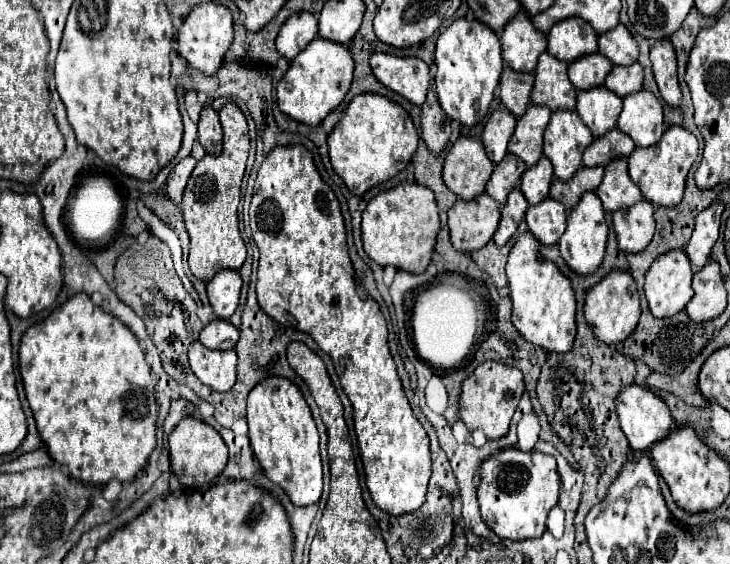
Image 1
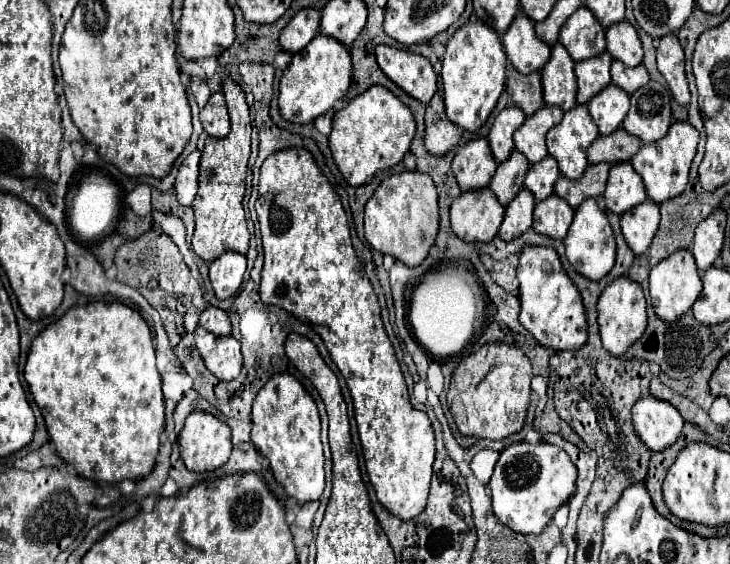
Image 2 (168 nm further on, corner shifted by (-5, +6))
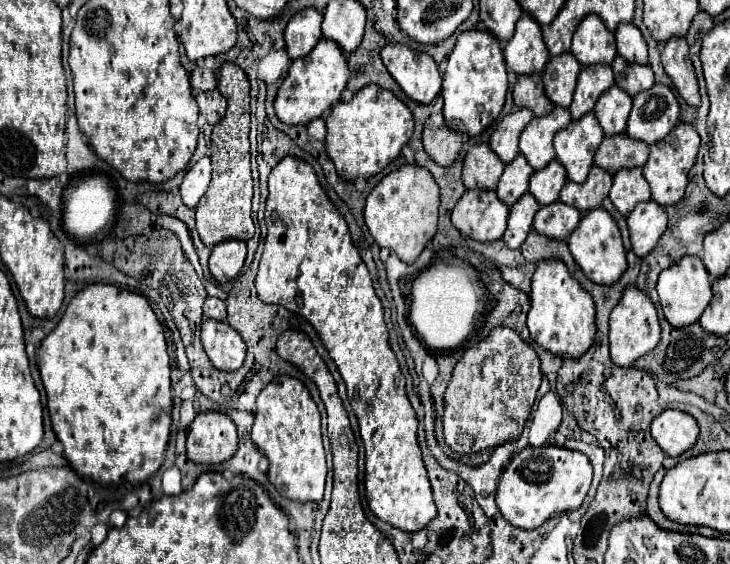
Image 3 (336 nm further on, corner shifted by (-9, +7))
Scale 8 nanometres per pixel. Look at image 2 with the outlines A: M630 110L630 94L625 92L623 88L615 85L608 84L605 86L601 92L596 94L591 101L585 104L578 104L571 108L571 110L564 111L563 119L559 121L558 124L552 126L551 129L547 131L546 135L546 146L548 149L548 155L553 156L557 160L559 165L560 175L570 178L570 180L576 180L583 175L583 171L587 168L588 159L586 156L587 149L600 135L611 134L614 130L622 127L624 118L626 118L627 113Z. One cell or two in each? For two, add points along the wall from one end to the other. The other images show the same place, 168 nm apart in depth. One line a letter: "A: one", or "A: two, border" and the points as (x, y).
A: two, border (586, 105), (588, 113), (600, 134)

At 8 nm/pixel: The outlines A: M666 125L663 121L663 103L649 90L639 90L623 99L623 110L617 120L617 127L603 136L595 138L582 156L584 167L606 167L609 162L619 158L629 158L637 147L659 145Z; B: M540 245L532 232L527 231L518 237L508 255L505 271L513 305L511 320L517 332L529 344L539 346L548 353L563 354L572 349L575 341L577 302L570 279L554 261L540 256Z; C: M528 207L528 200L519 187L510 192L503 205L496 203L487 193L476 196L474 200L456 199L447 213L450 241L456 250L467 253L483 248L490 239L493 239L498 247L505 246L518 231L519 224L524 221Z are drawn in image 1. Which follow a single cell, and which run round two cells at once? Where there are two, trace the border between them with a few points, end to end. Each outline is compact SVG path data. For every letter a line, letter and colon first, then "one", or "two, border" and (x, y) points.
A: two, border (617, 128), (621, 129), (637, 146)
B: one
C: two, border (501, 205), (499, 222), (493, 238)

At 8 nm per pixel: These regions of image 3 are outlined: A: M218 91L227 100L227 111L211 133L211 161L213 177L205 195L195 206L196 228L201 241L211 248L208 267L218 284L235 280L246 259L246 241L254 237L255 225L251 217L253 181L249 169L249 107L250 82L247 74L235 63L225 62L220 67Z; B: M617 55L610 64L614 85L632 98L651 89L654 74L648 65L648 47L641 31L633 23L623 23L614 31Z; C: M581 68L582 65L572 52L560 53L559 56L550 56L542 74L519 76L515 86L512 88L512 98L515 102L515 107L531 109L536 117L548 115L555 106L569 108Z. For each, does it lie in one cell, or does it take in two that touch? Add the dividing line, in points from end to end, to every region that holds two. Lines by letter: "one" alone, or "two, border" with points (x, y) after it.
A: two, border (245, 241), (238, 238), (226, 238), (211, 248)
B: two, border (617, 54), (628, 62), (647, 64)
C: two, border (542, 74), (541, 82), (544, 92), (555, 105)

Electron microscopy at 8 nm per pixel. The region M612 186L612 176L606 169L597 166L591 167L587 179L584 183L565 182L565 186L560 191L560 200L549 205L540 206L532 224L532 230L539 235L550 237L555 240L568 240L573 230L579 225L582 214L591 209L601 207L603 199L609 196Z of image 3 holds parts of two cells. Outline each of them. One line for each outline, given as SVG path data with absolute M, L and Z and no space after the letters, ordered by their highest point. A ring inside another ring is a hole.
M591 167L584 183L565 182L560 191L560 201L576 207L584 213L601 207L603 199L609 196L612 176L606 169Z
M557 200L540 206L533 219L532 230L550 239L568 240L579 225L582 214L576 207Z

